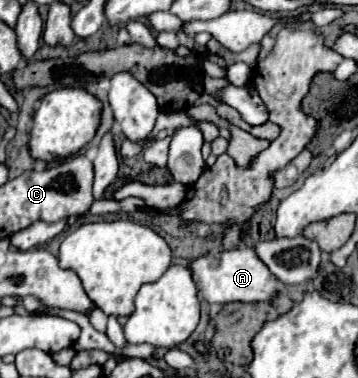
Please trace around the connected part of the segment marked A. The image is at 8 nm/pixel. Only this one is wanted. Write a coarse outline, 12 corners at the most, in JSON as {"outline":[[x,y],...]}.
{"outline":[[249,246],[189,264],[209,304],[265,302],[279,280]]}

